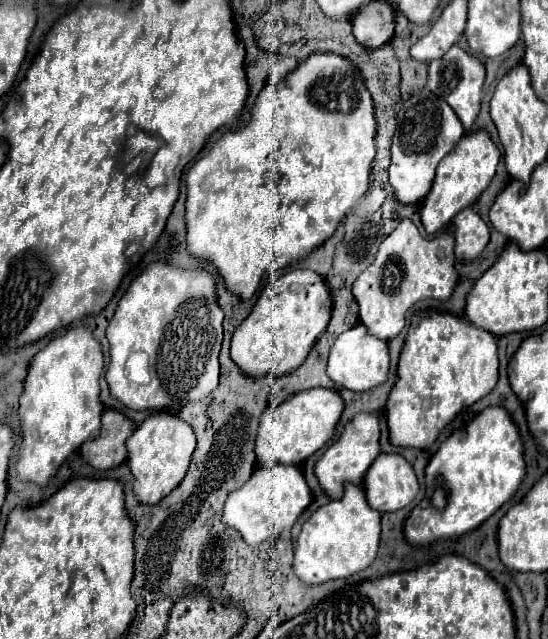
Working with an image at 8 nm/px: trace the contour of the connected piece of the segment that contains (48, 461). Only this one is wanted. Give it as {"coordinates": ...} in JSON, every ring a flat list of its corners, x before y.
{"coordinates":[[89,326,67,330,35,354,25,378,25,390,19,398,23,444,17,474,21,480,45,486,73,450,83,442,97,438,103,412,103,404,99,400,101,370,101,344]]}

